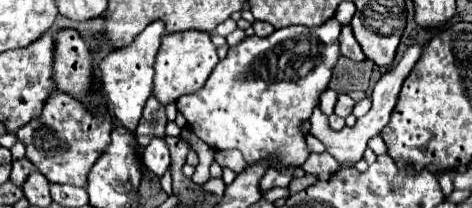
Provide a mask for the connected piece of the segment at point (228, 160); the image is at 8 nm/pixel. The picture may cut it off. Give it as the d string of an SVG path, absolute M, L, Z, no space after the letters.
M218 150L216 152L216 162L222 166L222 168L230 168L234 172L242 172L246 170L246 162L242 158L242 154L238 150Z

